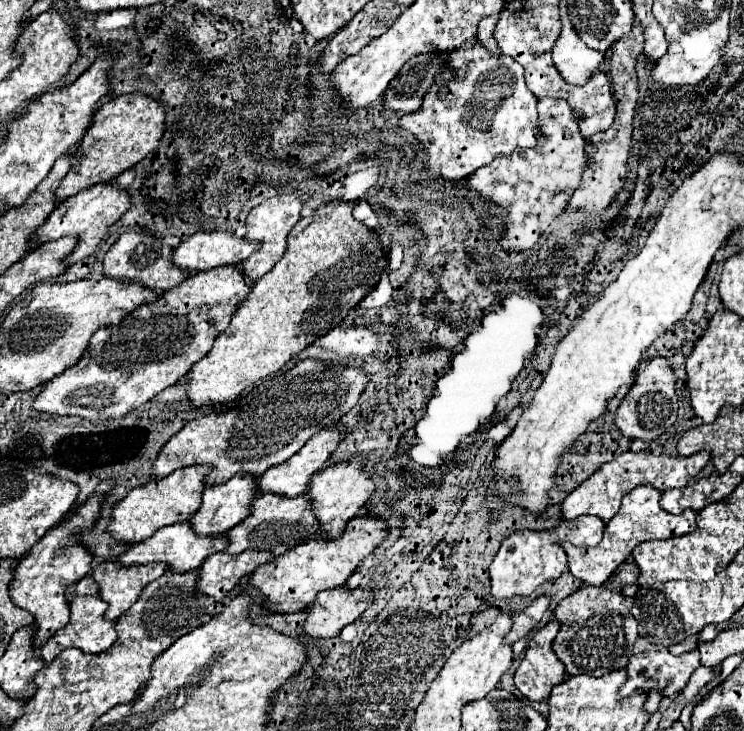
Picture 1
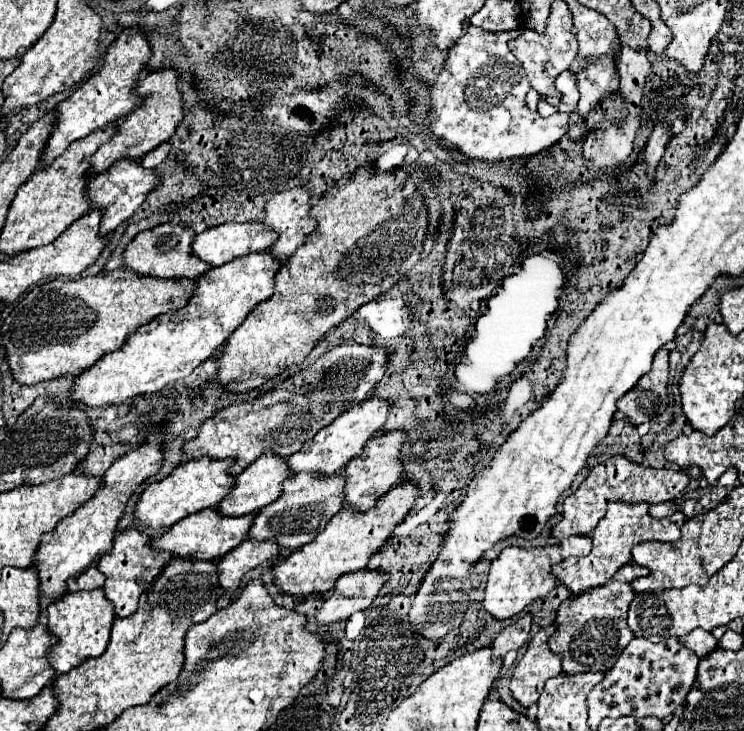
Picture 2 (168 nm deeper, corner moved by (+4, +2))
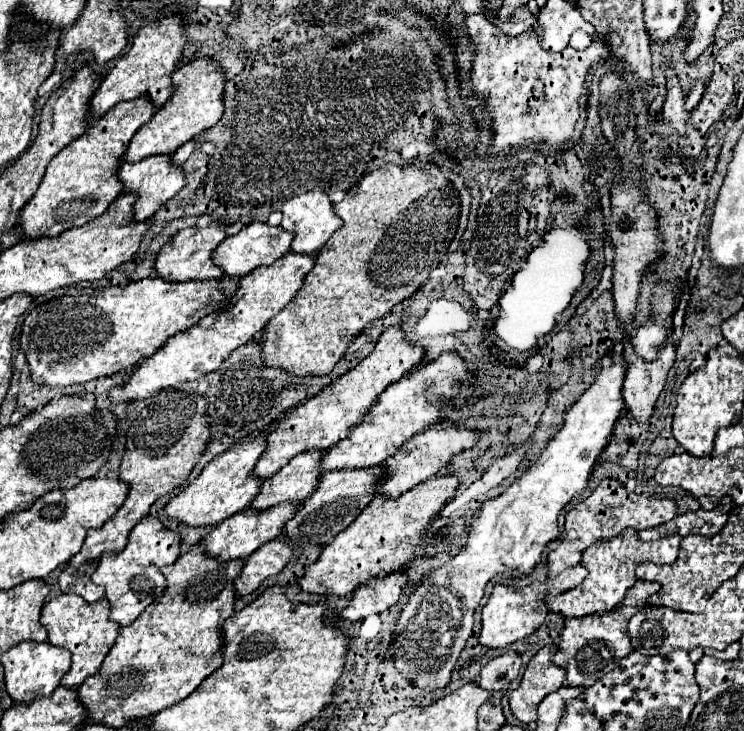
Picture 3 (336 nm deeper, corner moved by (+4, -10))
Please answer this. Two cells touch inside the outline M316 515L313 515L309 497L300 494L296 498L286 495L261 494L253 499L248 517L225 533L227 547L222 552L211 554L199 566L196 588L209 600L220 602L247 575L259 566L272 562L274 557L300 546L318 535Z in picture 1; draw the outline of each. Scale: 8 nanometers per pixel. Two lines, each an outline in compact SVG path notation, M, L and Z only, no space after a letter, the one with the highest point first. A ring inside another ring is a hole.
M258 493L258 496L253 499L248 517L233 526L233 529L226 531L224 536L227 539L227 547L224 551L237 555L253 548L272 552L276 557L300 546L301 543L316 538L318 531L317 517L313 515L309 497L300 494L296 498L287 498L286 495Z
M253 548L237 555L225 551L211 554L197 570L196 588L209 600L220 602L253 570L273 560L274 553Z

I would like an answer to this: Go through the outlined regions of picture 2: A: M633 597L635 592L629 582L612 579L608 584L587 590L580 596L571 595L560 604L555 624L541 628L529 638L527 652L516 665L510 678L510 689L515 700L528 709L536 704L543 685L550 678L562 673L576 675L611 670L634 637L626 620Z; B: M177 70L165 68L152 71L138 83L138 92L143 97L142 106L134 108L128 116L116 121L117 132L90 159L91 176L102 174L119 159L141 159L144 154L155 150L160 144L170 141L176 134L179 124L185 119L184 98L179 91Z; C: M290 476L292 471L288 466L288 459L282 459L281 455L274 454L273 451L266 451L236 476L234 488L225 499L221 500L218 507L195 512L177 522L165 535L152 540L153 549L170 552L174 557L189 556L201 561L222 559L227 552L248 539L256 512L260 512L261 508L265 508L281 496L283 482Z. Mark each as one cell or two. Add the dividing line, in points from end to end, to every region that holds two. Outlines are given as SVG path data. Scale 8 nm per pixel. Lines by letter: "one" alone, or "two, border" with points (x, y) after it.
A: two, border (555, 624), (555, 628), (547, 643), (548, 647), (560, 657), (562, 672)
B: one
C: two, border (218, 507), (217, 509), (224, 515), (235, 516), (255, 513)

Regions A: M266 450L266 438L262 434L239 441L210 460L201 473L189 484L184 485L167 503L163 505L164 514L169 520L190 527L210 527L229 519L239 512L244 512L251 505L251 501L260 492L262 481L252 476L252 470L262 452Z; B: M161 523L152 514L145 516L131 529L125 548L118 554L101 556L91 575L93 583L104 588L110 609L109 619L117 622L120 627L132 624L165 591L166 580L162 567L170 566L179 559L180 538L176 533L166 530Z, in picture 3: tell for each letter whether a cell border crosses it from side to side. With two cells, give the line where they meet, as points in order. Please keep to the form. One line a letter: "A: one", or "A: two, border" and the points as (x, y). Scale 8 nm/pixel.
A: one
B: one

